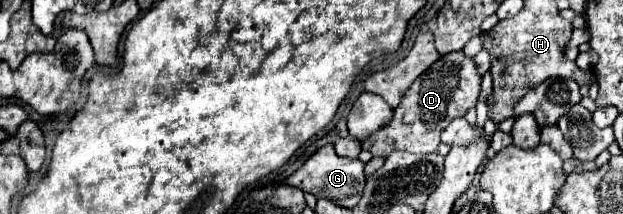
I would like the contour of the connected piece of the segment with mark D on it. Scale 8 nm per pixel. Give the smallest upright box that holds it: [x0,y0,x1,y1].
[361,50,481,156]

